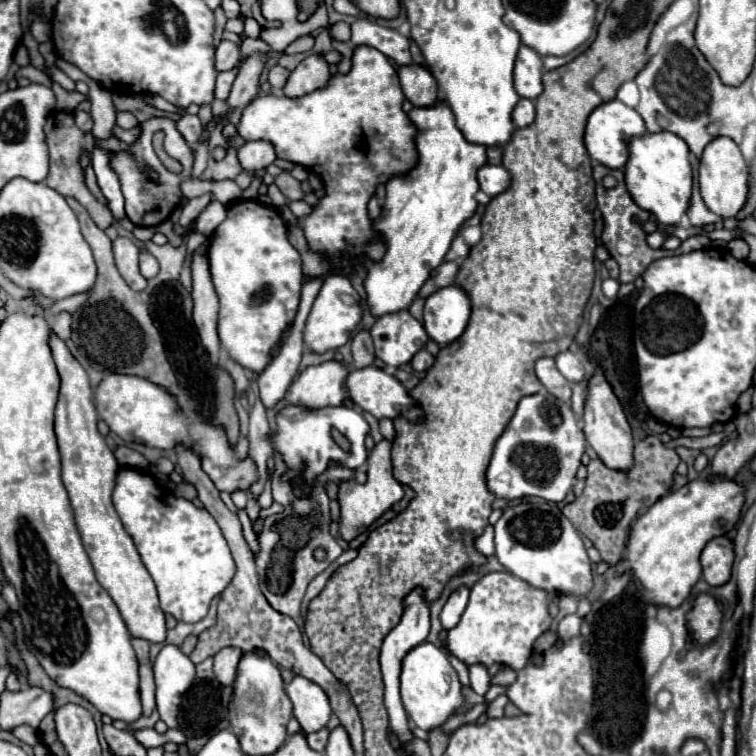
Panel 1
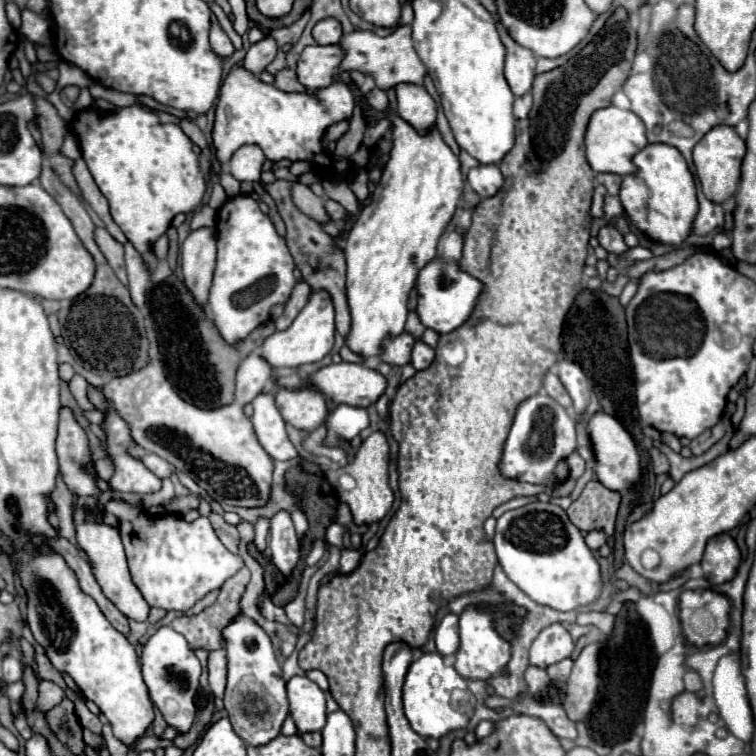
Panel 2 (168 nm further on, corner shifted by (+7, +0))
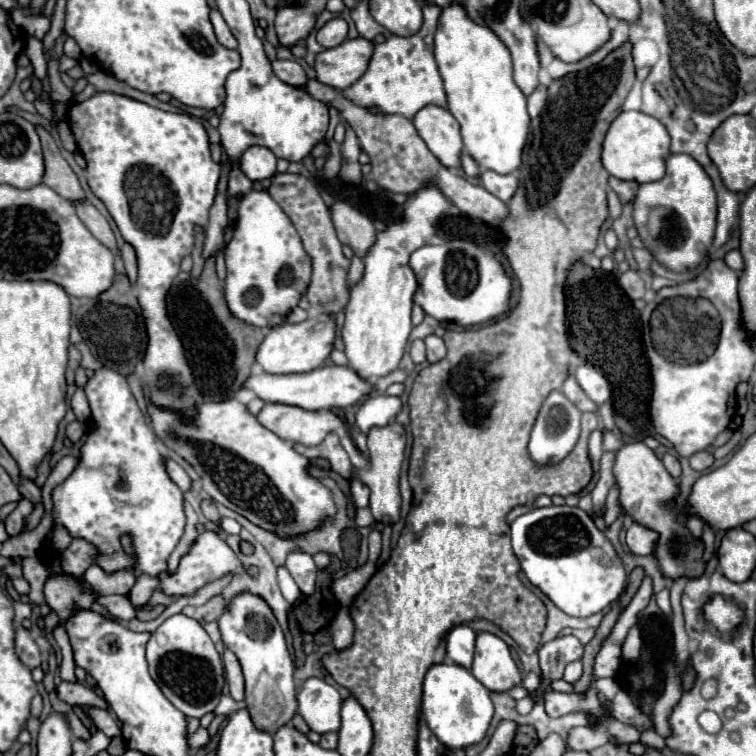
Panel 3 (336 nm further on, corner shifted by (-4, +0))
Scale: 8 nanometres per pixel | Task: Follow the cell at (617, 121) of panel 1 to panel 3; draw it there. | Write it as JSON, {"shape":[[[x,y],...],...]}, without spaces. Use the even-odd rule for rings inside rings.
{"shape":[[[624,111],[612,121],[602,149],[602,163],[612,177],[636,183],[650,183],[662,179],[664,163],[668,157],[670,157],[670,135],[658,119],[640,111]]]}

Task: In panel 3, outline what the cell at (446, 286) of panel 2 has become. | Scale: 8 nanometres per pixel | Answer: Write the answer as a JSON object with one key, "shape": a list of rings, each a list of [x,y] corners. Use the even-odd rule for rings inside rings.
{"shape":[[[452,239],[448,245],[424,245],[410,255],[408,265],[418,281],[414,303],[440,323],[474,327],[488,323],[510,309],[512,279],[498,259],[480,251],[468,239]]]}

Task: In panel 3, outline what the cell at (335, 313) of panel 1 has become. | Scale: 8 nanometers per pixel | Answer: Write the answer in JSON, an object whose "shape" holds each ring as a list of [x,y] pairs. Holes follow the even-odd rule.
{"shape":[[[322,315],[318,321],[302,321],[302,323],[282,323],[270,329],[256,351],[256,363],[266,373],[306,373],[318,369],[334,347],[336,325],[328,315]]]}

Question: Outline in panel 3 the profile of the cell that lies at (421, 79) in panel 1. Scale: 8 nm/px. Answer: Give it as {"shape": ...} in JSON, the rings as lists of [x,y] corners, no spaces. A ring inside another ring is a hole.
{"shape":[[[436,105],[424,107],[414,117],[414,127],[428,145],[428,149],[436,155],[436,159],[444,167],[448,169],[460,167],[460,155],[464,151],[460,125],[446,109]]]}

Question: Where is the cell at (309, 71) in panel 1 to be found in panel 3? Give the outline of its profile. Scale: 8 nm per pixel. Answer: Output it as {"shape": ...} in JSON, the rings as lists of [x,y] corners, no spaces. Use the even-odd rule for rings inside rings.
{"shape":[[[364,37],[346,39],[338,47],[322,51],[316,57],[316,65],[314,65],[318,81],[334,89],[350,87],[368,69],[372,51],[374,51],[374,43]]]}

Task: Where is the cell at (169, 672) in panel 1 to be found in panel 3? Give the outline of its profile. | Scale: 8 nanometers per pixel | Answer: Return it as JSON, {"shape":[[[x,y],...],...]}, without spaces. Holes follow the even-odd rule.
{"shape":[[[184,613],[168,617],[152,633],[146,645],[146,659],[152,679],[166,699],[186,717],[202,717],[216,709],[224,687],[224,667],[212,639],[196,619],[186,617]]]}

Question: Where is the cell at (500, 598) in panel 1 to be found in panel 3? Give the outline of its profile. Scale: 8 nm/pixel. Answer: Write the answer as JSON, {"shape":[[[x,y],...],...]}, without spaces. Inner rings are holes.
{"shape":[[[480,633],[476,637],[472,675],[488,691],[496,693],[506,693],[522,681],[508,645],[492,633]]]}

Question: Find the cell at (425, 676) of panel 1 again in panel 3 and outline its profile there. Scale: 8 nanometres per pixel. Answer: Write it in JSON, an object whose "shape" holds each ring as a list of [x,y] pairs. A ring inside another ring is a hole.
{"shape":[[[440,663],[430,667],[426,673],[422,715],[440,743],[450,749],[466,749],[486,737],[494,715],[494,705],[490,701],[490,691],[468,669],[452,663]]]}

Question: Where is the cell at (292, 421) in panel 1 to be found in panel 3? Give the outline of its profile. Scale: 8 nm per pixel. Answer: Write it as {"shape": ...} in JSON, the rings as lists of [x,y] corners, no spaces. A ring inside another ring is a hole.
{"shape":[[[376,395],[368,399],[356,413],[356,427],[366,433],[376,425],[388,425],[402,409],[402,399],[400,397],[390,397],[390,395]]]}

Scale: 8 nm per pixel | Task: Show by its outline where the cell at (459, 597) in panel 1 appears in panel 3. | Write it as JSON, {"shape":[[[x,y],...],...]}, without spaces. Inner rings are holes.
{"shape":[[[468,625],[454,627],[446,639],[448,661],[470,669],[474,659],[474,641],[476,641],[476,633]]]}

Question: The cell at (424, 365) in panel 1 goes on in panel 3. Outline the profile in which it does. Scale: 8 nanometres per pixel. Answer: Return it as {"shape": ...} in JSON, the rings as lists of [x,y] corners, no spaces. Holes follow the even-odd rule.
{"shape":[[[428,335],[424,339],[424,343],[426,343],[426,351],[428,351],[428,363],[436,363],[446,355],[446,345],[444,345],[442,337]]]}

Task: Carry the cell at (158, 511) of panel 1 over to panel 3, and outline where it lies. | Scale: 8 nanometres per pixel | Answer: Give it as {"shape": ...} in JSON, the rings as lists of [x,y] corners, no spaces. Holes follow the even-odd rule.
{"shape":[[[204,531],[200,533],[198,541],[190,547],[190,553],[186,557],[182,557],[180,567],[174,575],[162,573],[160,575],[160,589],[168,595],[192,595],[196,593],[200,587],[204,587],[208,581],[214,581],[226,573],[238,573],[240,571],[240,563],[234,555],[234,551],[224,543],[224,539],[220,539],[216,533],[212,531]]]}

